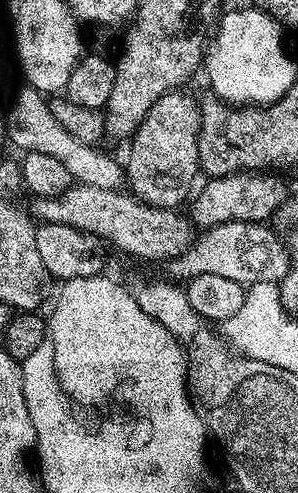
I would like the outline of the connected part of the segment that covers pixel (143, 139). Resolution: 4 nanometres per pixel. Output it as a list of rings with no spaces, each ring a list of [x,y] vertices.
[[[185,90],[163,94],[147,110],[143,122],[128,141],[129,157],[123,160],[128,191],[153,208],[180,209],[180,204],[184,205],[194,191],[193,179],[199,176],[197,135],[200,129],[201,109],[196,99],[193,101]]]

